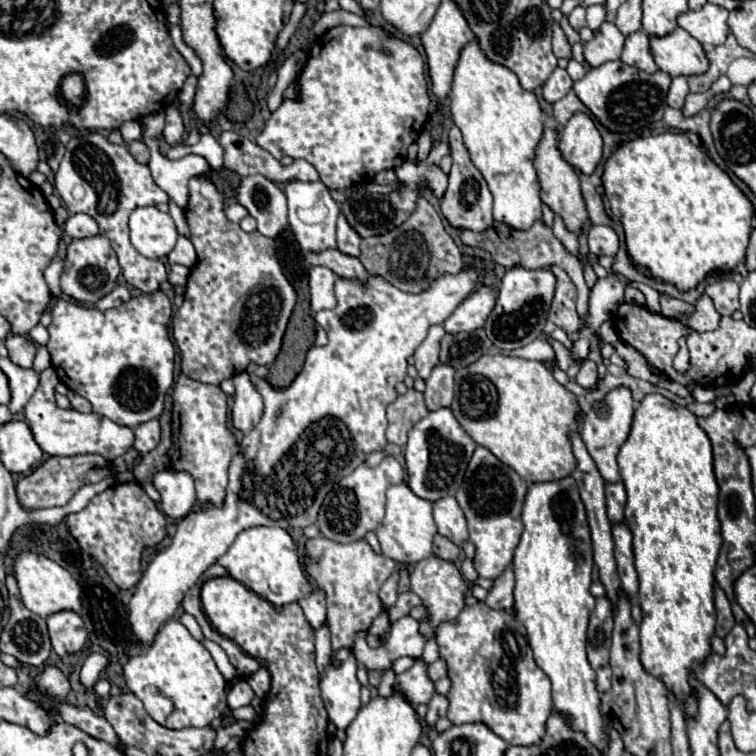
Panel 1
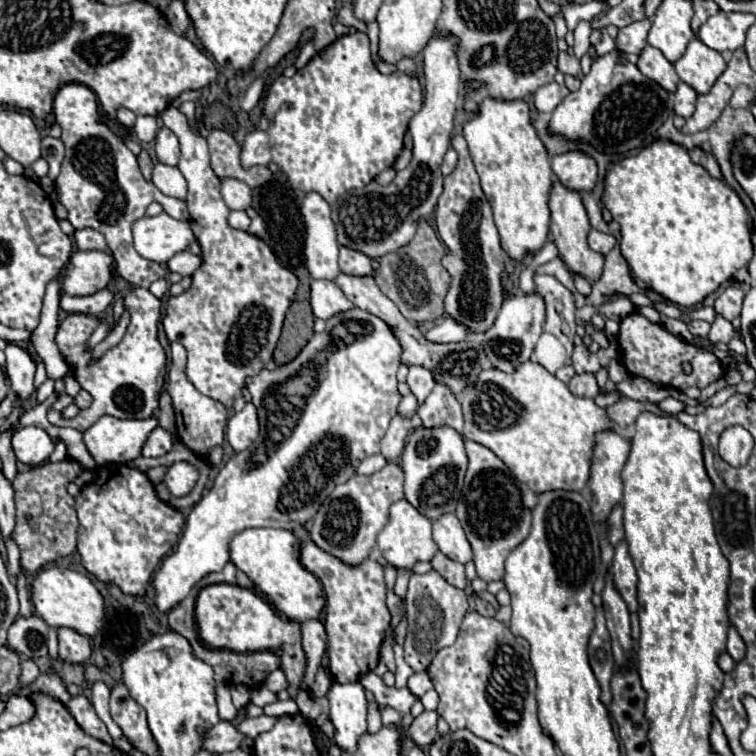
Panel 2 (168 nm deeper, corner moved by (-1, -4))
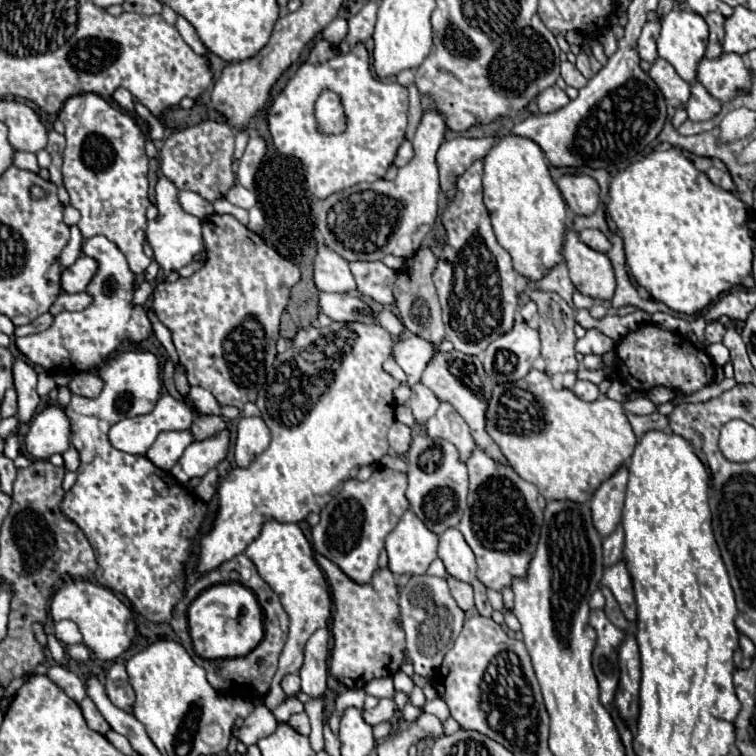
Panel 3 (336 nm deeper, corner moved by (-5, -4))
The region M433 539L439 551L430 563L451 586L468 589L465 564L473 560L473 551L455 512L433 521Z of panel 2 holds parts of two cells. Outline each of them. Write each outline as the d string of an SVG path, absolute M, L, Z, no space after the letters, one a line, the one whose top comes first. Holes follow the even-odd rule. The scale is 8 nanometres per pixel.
M455 512L445 513L433 521L433 539L447 558L467 564L473 560L473 551Z
M440 550L434 554L430 563L435 571L438 571L442 575L443 579L446 579L447 583L451 583L451 586L458 587L460 589L468 589L469 583L465 574L465 564L455 562L446 555L443 555Z

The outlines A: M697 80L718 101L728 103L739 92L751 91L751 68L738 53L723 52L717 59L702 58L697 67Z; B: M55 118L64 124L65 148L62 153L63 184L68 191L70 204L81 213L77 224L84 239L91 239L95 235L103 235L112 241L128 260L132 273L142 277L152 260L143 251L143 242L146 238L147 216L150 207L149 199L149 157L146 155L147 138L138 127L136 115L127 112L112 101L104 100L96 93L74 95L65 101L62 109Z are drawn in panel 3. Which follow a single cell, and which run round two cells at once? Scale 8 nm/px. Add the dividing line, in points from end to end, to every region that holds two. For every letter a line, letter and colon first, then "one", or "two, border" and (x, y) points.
A: one
B: one

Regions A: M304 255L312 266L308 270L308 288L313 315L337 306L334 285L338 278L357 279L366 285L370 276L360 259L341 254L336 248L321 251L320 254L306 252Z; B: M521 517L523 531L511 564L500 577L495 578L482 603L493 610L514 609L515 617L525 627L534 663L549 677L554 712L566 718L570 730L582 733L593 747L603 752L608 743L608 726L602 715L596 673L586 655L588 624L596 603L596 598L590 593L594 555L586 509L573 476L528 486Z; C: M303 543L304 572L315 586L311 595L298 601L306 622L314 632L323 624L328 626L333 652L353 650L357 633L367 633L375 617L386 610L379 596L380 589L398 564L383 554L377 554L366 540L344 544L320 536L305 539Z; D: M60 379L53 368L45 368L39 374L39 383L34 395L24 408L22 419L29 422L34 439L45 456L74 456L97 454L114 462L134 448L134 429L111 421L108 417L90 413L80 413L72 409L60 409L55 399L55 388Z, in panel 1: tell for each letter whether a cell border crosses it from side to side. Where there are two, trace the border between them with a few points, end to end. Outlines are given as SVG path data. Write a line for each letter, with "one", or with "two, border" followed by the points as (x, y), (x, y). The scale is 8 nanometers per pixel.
A: two, border (312, 266), (327, 266), (337, 278)
B: two, border (511, 565), (513, 576), (512, 607)
C: two, border (315, 588), (317, 587), (324, 595), (326, 623)
D: one

